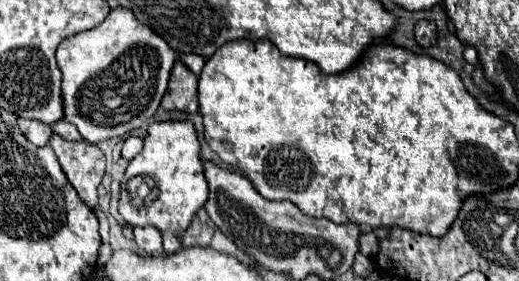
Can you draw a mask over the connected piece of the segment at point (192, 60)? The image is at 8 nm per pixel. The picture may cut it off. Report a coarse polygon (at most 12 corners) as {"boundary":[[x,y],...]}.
{"boundary":[[178,54],[178,60],[198,76],[204,58],[198,54]]}

